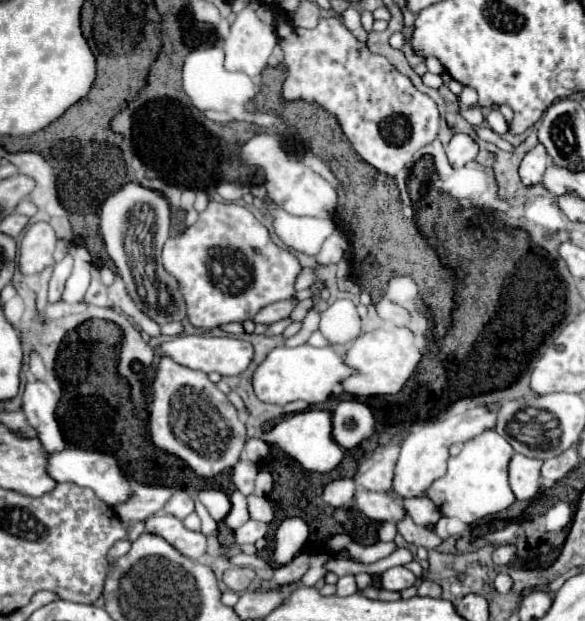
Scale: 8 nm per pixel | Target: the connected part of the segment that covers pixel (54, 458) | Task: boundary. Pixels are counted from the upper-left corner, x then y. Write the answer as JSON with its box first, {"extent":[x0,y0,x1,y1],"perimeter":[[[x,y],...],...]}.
{"extent":[47,448,131,506],"perimeter":[[[65,448],[61,452],[47,452],[47,474],[55,482],[75,482],[79,486],[87,486],[99,494],[109,506],[119,504],[129,496],[131,482],[119,470],[115,458],[97,450],[81,450],[81,448]]]}

